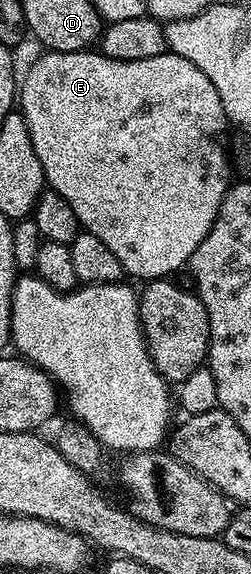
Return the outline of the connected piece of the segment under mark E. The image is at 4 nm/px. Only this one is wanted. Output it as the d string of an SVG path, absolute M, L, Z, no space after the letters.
M46 50L26 71L19 83L19 110L27 121L27 129L31 133L31 145L35 145L35 157L39 157L39 165L43 165L45 182L71 209L75 209L75 217L81 222L84 230L90 231L123 265L126 276L148 281L176 276L180 267L184 268L189 258L199 249L203 237L211 229L215 217L219 213L219 205L225 192L231 186L231 163L227 158L227 120L223 101L219 101L219 93L215 85L203 73L203 69L195 69L191 61L172 53L159 57L147 57L143 61L115 61L102 55L100 50L87 51L51 51Z

